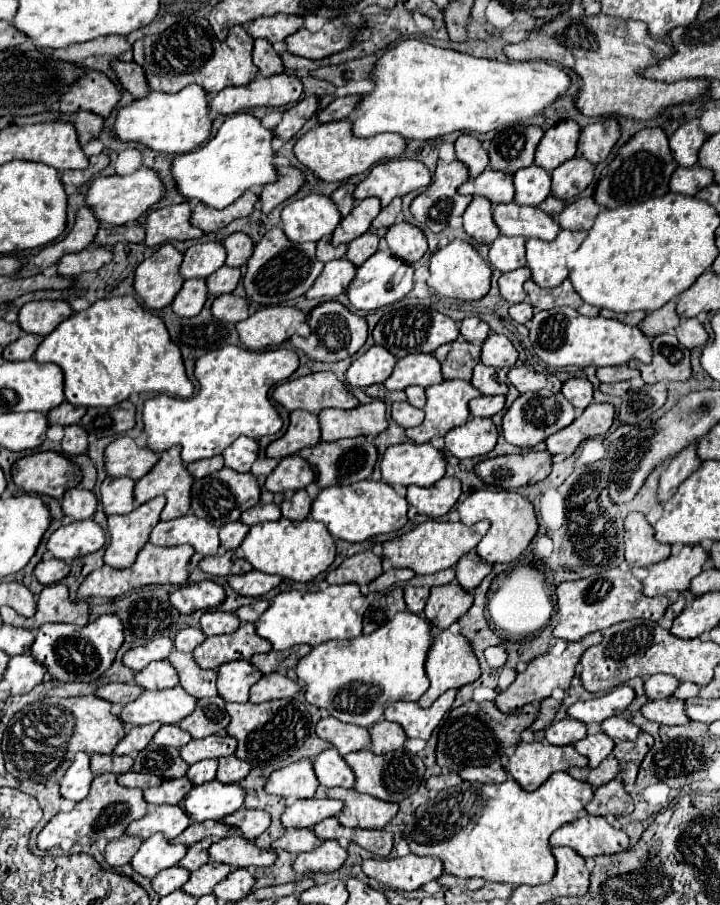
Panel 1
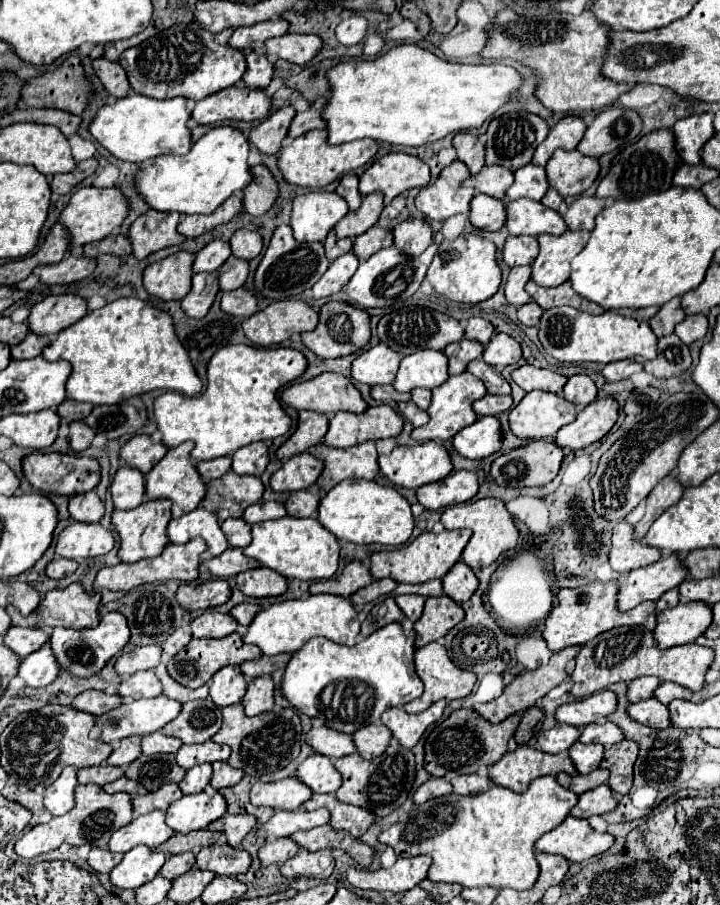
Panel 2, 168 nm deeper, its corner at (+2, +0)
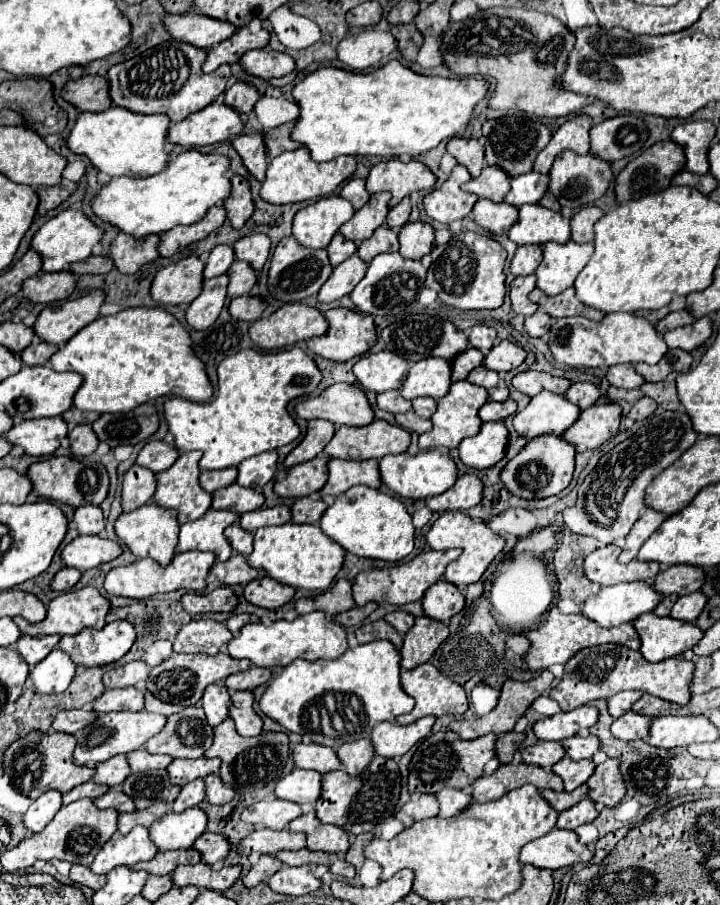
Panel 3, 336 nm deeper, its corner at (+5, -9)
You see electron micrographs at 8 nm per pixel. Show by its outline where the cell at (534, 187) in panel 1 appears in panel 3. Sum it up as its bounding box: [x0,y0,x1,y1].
[504,172,548,206]

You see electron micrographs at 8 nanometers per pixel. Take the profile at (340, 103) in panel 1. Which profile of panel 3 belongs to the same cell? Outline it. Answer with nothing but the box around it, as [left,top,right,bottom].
[264,122,296,158]

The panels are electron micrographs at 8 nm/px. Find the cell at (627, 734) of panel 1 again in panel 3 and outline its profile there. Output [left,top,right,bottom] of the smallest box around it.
[562,734,600,760]

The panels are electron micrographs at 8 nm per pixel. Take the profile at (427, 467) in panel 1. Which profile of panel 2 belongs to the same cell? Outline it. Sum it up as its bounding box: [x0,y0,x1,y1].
[379,441,453,489]

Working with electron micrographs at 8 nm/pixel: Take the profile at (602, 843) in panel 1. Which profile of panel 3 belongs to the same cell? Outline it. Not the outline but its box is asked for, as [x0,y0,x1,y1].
[520,828,594,870]

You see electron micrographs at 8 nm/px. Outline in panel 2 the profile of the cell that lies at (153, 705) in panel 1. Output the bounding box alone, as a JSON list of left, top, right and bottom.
[95,697,181,743]

